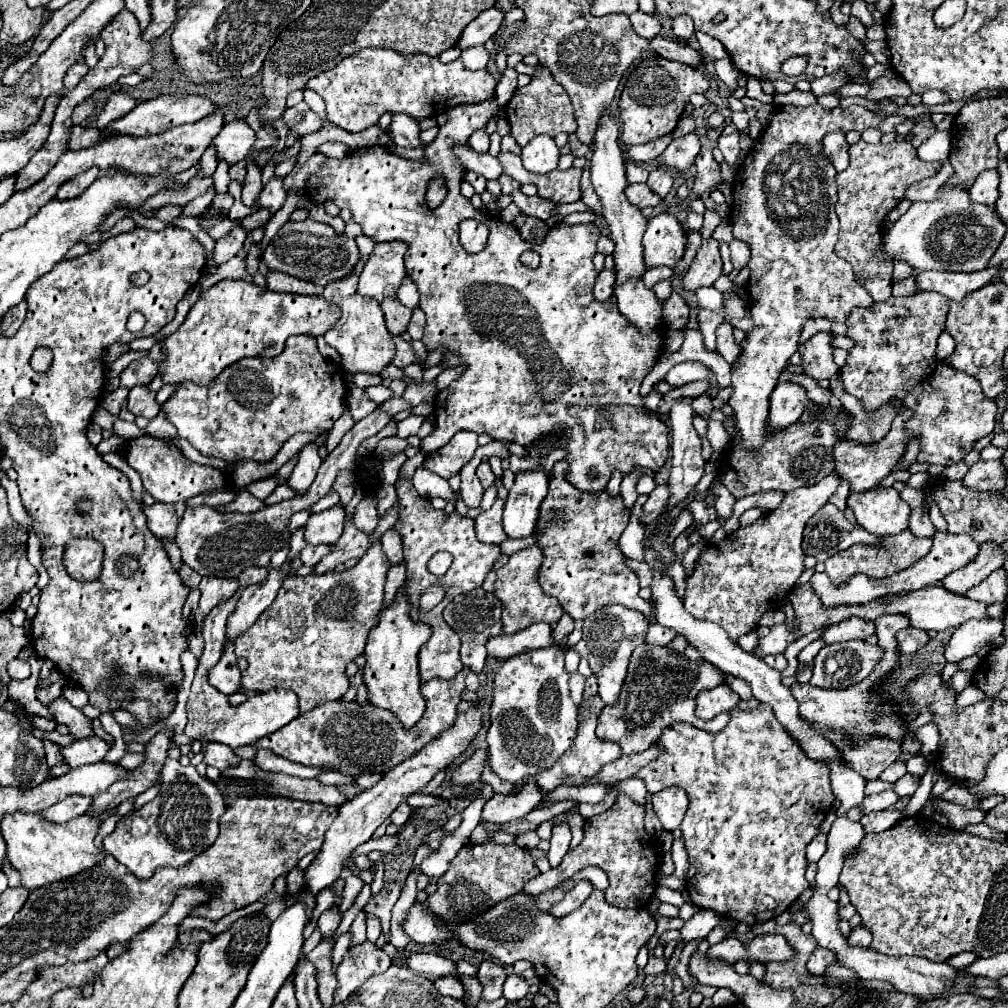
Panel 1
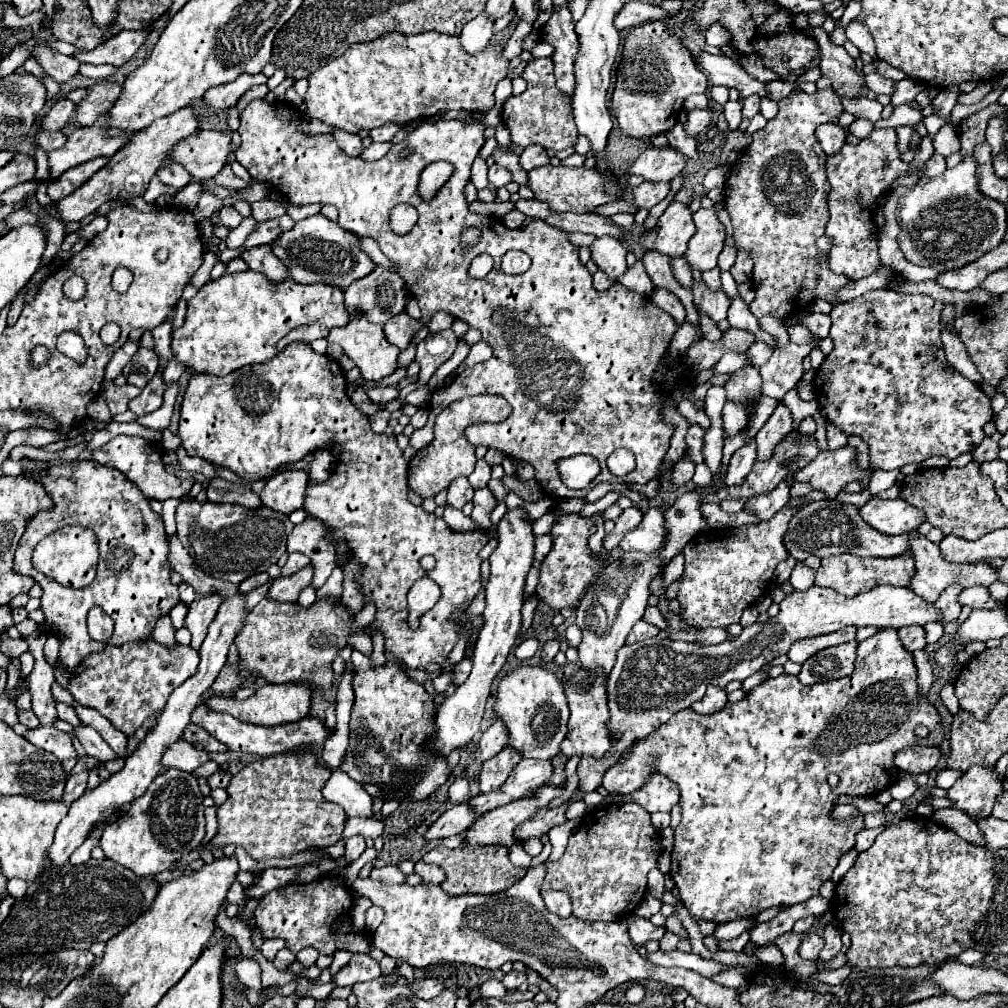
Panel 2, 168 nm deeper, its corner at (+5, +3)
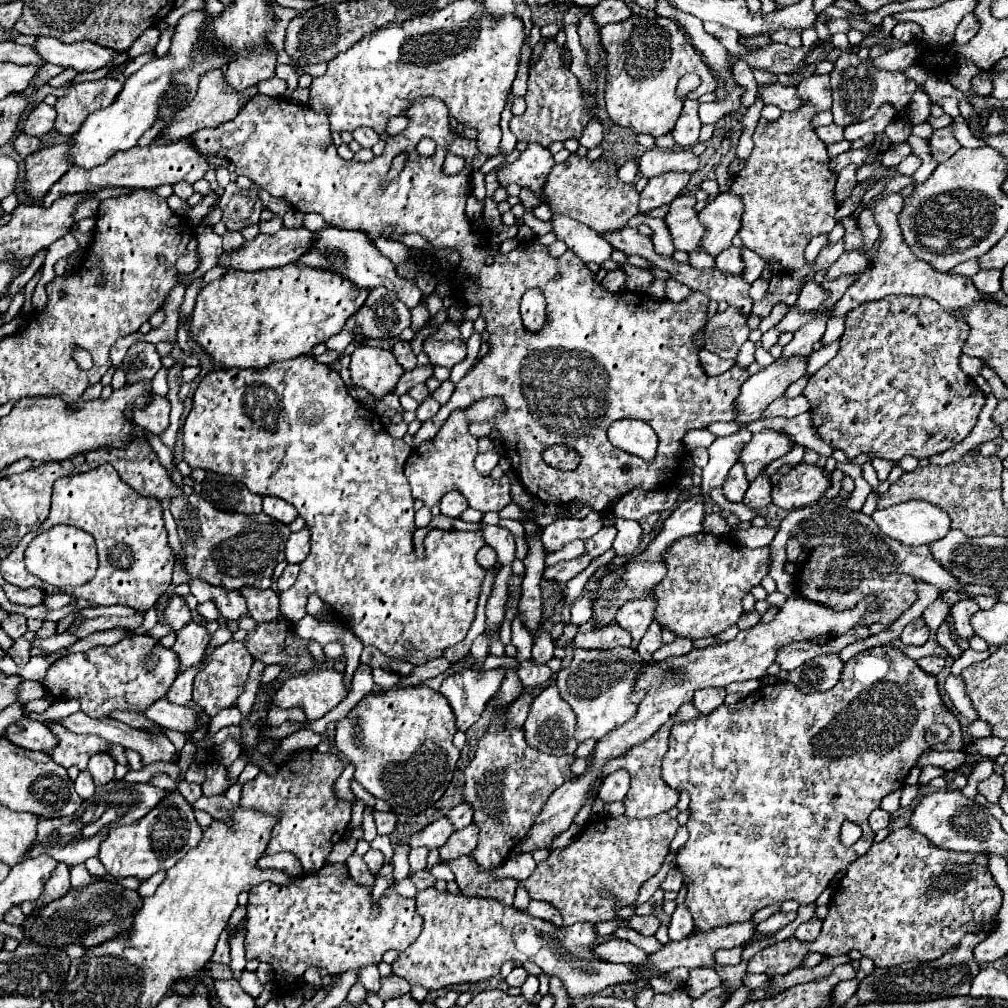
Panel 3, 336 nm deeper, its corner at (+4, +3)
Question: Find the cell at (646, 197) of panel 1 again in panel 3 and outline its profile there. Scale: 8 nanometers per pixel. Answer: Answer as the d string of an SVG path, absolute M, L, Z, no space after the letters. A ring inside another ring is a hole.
M668 172L664 176L650 178L646 188L640 192L640 212L648 212L662 204L670 204L688 180L688 172Z

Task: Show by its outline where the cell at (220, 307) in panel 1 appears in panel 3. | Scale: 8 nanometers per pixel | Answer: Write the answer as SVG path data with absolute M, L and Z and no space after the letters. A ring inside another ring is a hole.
M290 264L290 266L282 266L282 268L272 268L272 270L260 270L260 272L244 272L244 270L232 270L228 274L224 274L222 278L206 284L198 298L196 298L196 306L194 306L194 312L192 312L192 318L190 318L190 338L202 348L206 350L206 354L214 360L216 366L220 368L266 368L274 362L282 362L282 360L288 360L288 358L296 358L296 356L302 356L302 354L308 354L312 350L314 344L318 342L326 342L332 334L338 334L342 332L346 320L364 304L368 296L368 290L360 290L356 288L350 280L344 280L342 276L336 276L332 272L320 272L320 270L314 270L314 268L300 268L296 264Z

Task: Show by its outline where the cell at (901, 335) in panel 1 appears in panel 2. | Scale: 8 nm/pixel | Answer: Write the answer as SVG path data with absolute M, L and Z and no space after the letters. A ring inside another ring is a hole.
M883 288L883 290L871 290L851 302L845 304L837 304L831 310L831 338L835 342L833 352L823 360L823 364L819 366L819 370L815 372L815 380L813 380L813 388L815 388L815 400L819 402L821 414L835 424L839 430L843 430L847 436L859 436L863 438L863 442L869 446L869 458L871 458L871 466L873 468L881 468L881 470L895 470L901 468L905 464L911 462L923 462L925 458L931 456L945 456L945 458L957 458L959 454L965 452L973 452L981 440L985 438L983 434L983 426L993 418L993 408L991 408L991 398L971 380L967 380L961 372L957 372L951 364L947 364L945 352L943 352L943 342L941 342L941 310L943 304L925 296L925 294L903 294L903 292L895 292L891 288Z

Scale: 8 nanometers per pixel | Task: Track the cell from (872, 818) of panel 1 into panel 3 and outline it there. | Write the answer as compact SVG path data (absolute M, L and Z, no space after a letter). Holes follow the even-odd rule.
M876 808L872 814L870 814L870 828L874 830L874 832L878 832L878 830L882 830L882 828L888 828L888 824L890 824L890 814L888 812L884 812L882 808Z

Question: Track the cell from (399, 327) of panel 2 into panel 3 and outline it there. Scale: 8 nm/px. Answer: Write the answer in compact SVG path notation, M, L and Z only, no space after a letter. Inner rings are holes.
M396 340L392 352L394 352L398 364L400 364L404 370L416 368L416 356L414 356L414 352L412 352L412 348L410 348L410 342L406 342L406 340Z

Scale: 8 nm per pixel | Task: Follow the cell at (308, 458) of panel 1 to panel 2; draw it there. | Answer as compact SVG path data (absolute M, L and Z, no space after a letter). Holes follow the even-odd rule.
M291 470L291 472L279 472L273 478L265 482L265 488L261 490L261 502L267 508L273 508L275 512L291 514L299 508L303 508L303 494L307 488L307 472L305 470Z

